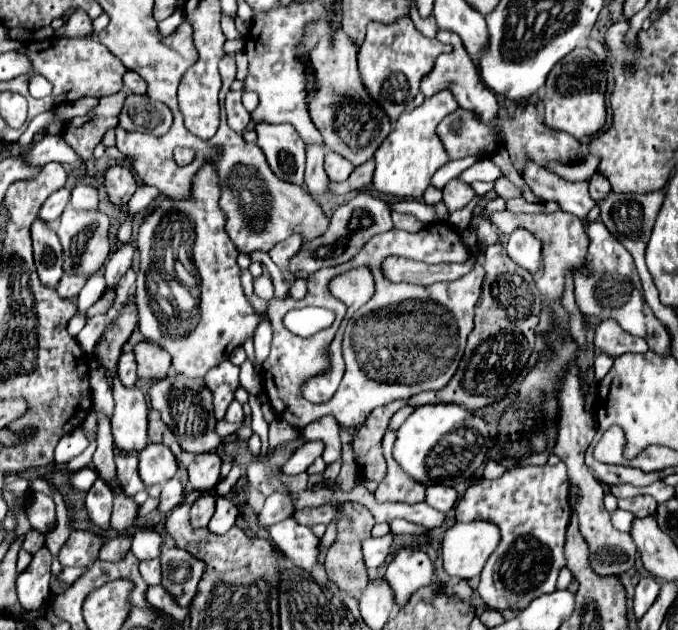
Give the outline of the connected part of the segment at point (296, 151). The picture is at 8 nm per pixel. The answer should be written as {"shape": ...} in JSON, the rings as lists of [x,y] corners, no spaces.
{"shape":[[[256,123],[256,135],[262,141],[262,151],[272,167],[272,171],[284,179],[302,185],[304,183],[304,159],[306,145],[288,123]]]}

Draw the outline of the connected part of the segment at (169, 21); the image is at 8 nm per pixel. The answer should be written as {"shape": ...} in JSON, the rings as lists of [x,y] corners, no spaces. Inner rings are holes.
{"shape":[[[178,8],[170,17],[158,23],[158,29],[162,36],[167,37],[172,34],[176,27],[185,20],[184,9]]]}

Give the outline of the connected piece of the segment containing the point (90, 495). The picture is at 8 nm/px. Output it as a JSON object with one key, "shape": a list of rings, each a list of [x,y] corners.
{"shape":[[[98,478],[86,494],[86,509],[96,529],[106,531],[112,515],[112,489]]]}

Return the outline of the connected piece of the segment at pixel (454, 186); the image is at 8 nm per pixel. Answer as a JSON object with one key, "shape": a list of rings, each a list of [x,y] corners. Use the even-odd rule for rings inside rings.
{"shape":[[[452,179],[444,187],[444,203],[448,205],[450,211],[462,209],[472,201],[472,197],[474,197],[474,189],[462,179]]]}

